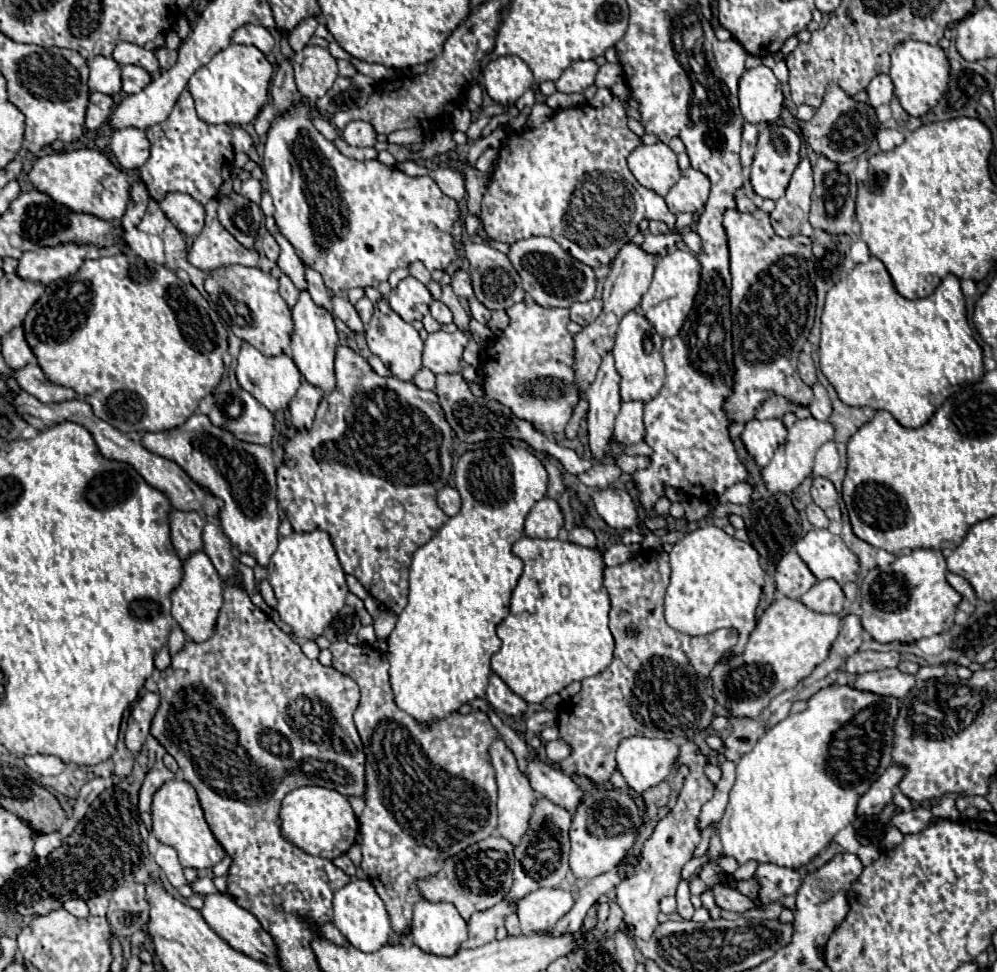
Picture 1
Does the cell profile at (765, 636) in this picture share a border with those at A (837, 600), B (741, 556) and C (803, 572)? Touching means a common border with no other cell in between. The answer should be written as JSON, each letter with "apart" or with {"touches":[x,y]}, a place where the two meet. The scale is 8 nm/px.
{"A":{"touches":[816,611]},"B":{"touches":[744,644]},"C":{"touches":[788,597]}}

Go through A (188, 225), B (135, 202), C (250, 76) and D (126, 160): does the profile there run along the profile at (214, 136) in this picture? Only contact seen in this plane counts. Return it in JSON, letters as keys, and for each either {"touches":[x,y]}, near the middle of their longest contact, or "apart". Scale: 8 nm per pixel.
{"A":{"touches":[184,193]},"B":{"touches":[145,186]},"C":{"touches":[199,117]},"D":{"touches":[149,150]}}

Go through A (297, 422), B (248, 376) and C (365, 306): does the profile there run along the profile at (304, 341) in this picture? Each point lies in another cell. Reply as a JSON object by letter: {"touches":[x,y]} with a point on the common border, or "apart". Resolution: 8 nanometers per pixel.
{"A":{"touches":[315,386]},"B":{"touches":[295,364]},"C":"apart"}

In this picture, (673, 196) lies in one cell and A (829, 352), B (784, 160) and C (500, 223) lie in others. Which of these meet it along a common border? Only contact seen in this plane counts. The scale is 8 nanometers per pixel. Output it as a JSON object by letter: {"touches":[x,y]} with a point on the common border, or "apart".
{"A":"apart","B":"apart","C":{"touches":[668,206]}}

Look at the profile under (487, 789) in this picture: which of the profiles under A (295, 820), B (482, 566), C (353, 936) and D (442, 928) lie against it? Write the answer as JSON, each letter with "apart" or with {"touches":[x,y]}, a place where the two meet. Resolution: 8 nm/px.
{"A":{"touches":[359,825]},"B":{"touches":[402,709]},"C":{"touches":[383,902]},"D":{"touches":[411,917]}}

